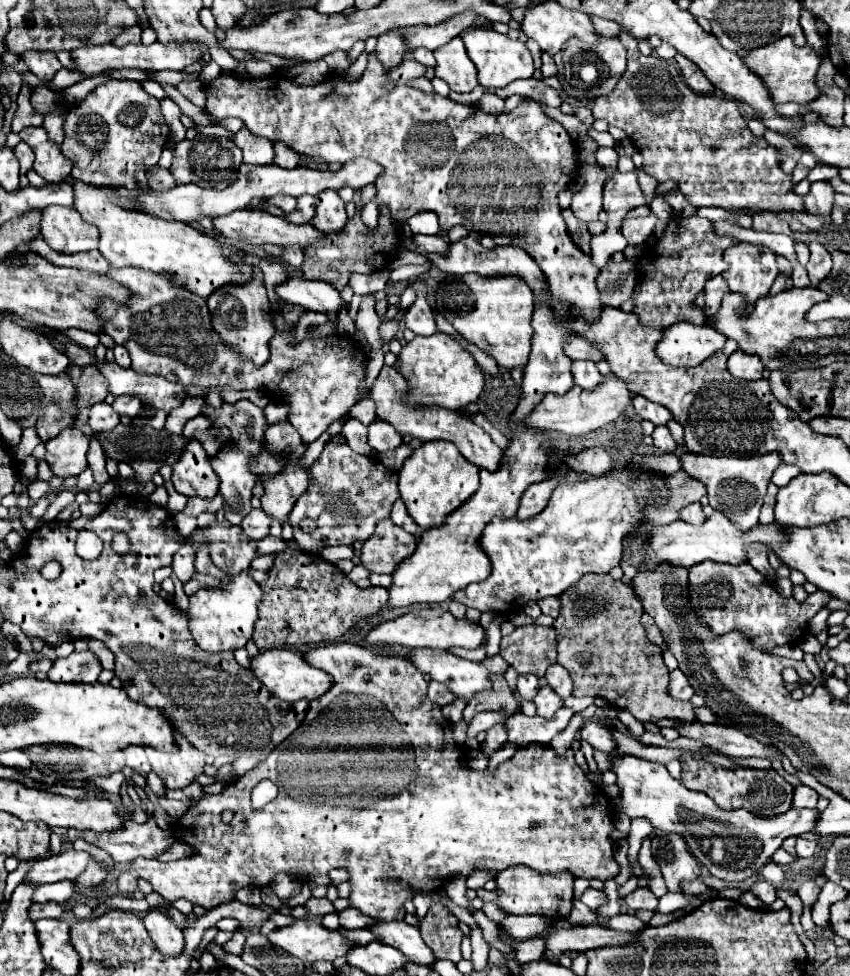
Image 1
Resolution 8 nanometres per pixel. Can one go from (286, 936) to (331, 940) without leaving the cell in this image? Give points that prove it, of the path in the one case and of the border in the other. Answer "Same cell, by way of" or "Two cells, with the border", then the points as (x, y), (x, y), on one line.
Same cell, by way of (308, 944)

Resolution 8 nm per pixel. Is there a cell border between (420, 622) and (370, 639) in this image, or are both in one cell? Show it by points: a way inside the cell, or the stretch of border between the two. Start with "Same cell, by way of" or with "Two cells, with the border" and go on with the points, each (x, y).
Same cell, by way of (395, 631)

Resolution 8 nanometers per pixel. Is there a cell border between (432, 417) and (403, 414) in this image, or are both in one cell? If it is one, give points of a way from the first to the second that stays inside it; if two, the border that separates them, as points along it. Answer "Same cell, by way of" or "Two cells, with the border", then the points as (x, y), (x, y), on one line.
Same cell, by way of (417, 415)

